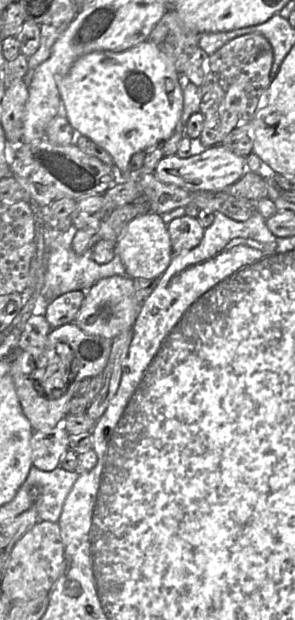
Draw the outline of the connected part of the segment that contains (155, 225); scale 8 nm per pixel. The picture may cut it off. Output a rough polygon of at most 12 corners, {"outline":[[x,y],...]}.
{"outline":[[162,215],[132,219],[115,243],[126,274],[158,280],[173,257]]}

